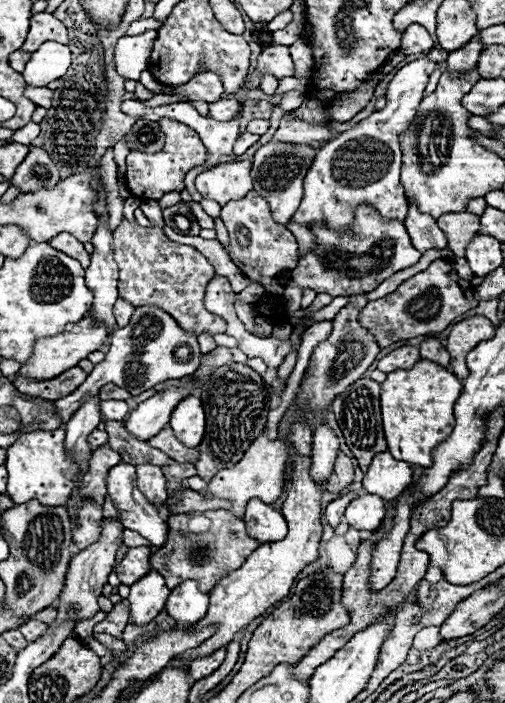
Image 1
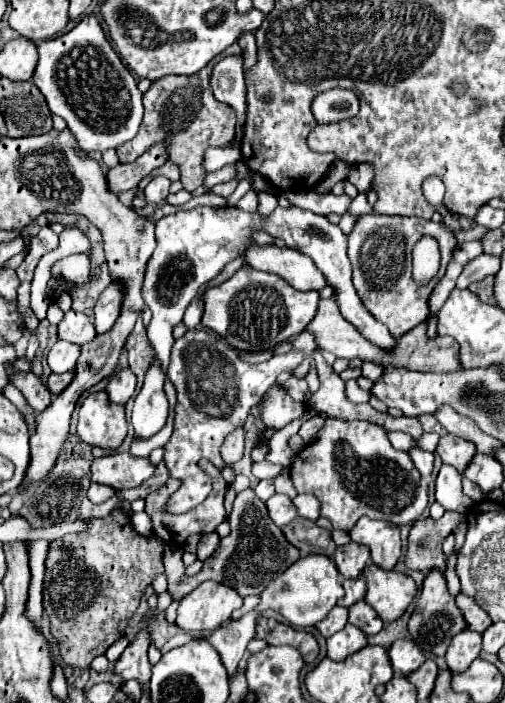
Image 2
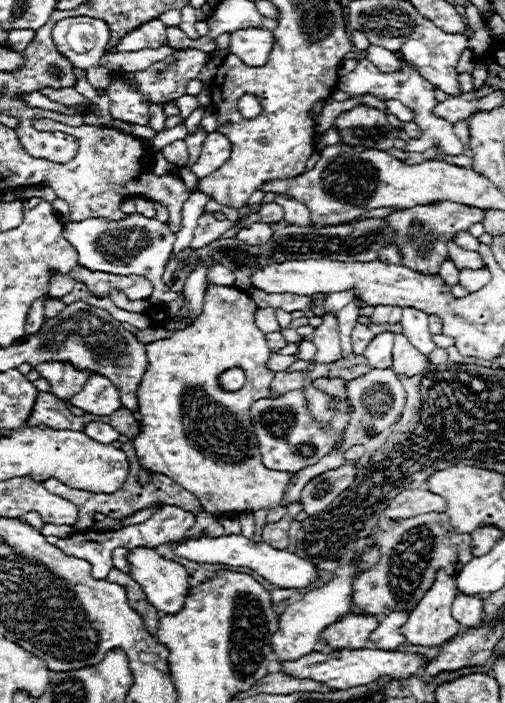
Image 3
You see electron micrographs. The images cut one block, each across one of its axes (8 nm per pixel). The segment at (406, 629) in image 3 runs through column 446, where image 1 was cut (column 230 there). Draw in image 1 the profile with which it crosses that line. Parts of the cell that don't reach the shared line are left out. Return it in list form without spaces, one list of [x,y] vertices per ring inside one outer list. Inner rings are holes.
[[[294,422],[294,424],[288,426],[286,438],[292,444],[292,448],[296,450],[294,456],[292,456],[292,462],[290,462],[290,480],[288,480],[290,486],[286,490],[286,500],[282,504],[282,514],[284,514],[284,518],[288,522],[288,534],[286,534],[284,540],[260,544],[246,558],[246,562],[238,570],[234,570],[232,574],[222,578],[220,584],[212,590],[208,614],[204,616],[204,620],[200,622],[198,628],[202,628],[206,624],[218,624],[218,630],[202,646],[194,648],[188,658],[184,658],[186,664],[192,662],[194,658],[202,656],[202,654],[212,654],[214,650],[226,646],[226,642],[230,642],[230,638],[234,638],[234,634],[238,630],[248,626],[254,618],[262,616],[268,606],[272,606],[274,602],[278,602],[284,596],[288,596],[294,578],[308,564],[318,560],[318,556],[320,556],[318,554],[320,538],[322,538],[320,498],[322,498],[324,490],[322,490],[322,484],[318,484],[310,476],[310,466],[312,466],[312,430],[310,430],[310,426],[306,422]]]

